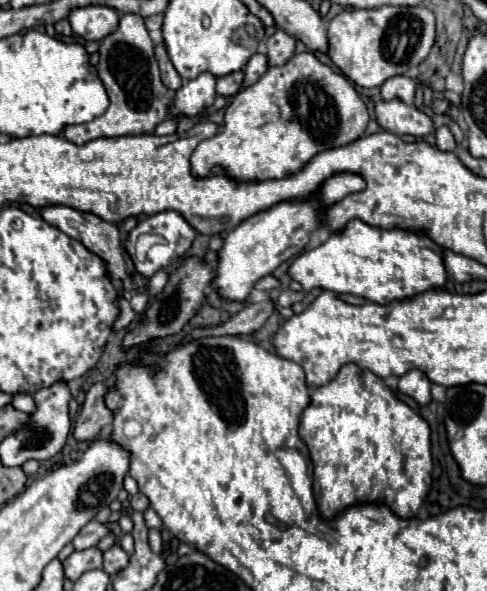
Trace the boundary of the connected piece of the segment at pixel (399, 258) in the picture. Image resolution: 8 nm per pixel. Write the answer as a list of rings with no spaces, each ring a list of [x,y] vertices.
[[[352,220],[342,232],[332,234],[318,248],[300,254],[290,266],[290,276],[292,280],[300,282],[306,292],[310,292],[312,288],[326,288],[336,294],[354,294],[376,304],[388,304],[392,300],[402,300],[420,294],[424,290],[442,288],[448,278],[442,258],[444,258],[444,248],[440,248],[432,238],[424,236],[424,232],[412,232],[402,228],[378,228],[362,220]]]

